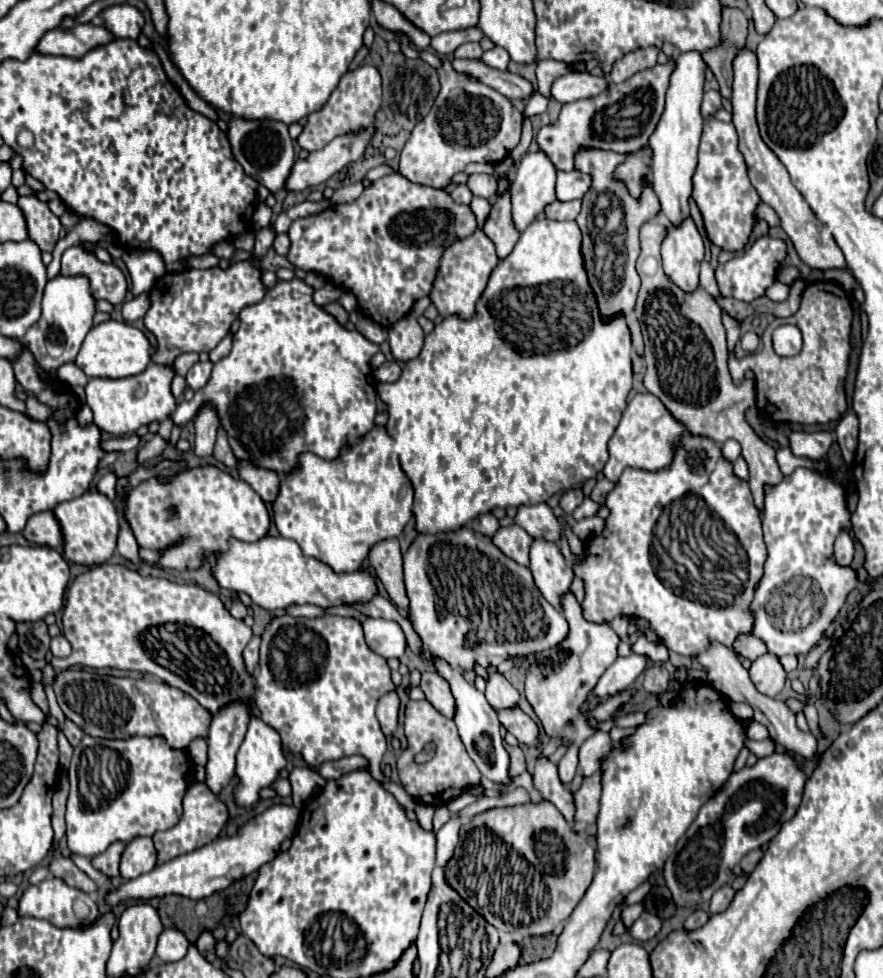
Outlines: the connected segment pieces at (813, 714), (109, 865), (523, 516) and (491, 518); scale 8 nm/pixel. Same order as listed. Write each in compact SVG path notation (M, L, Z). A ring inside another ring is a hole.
M806 704L804 714L806 714L806 720L808 720L808 726L810 726L812 734L818 738L818 736L820 736L820 726L818 726L818 712L816 712L816 706L814 706L814 704Z
M114 842L108 846L106 852L98 854L92 858L92 866L96 870L100 870L102 874L106 874L108 878L118 878L120 872L118 872L118 864L120 864L120 856L124 852L126 844L124 842Z
M534 504L534 506L520 506L514 518L518 526L522 526L532 538L560 542L562 538L562 524L554 516L548 504Z
M482 514L482 516L478 516L476 520L470 522L470 528L474 528L476 532L492 538L496 534L496 530L500 528L500 522L498 522L498 518L494 514Z

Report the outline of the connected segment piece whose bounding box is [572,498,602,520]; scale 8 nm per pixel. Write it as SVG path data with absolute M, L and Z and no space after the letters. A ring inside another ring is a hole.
M584 498L584 502L582 502L582 504L580 504L580 506L574 510L572 518L574 518L574 520L582 520L582 518L596 516L600 508L602 508L602 506L600 506L600 504L596 504L594 500L590 500L590 498Z

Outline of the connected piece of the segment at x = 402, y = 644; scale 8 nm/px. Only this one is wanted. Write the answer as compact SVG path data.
M366 618L362 622L366 644L384 658L400 658L406 650L406 636L398 622L384 618Z

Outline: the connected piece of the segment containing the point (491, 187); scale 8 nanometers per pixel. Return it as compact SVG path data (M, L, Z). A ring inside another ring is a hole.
M472 174L468 180L468 188L472 190L474 196L488 200L496 194L496 178L488 174Z

